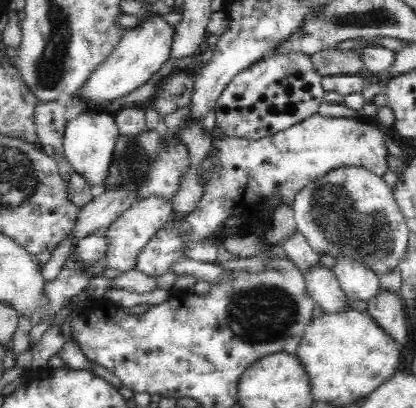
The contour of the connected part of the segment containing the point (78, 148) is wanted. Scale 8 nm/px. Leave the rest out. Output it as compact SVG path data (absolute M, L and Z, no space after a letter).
M84 112L72 122L65 124L66 134L64 134L64 150L66 150L66 160L72 165L76 173L82 175L92 188L95 195L99 195L106 190L105 180L107 179L109 164L116 150L116 141L119 130L116 126L114 115L96 114L96 112Z

